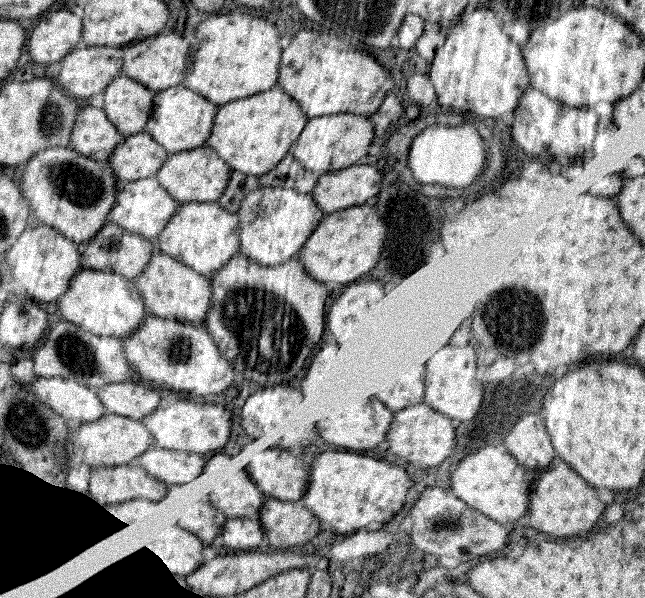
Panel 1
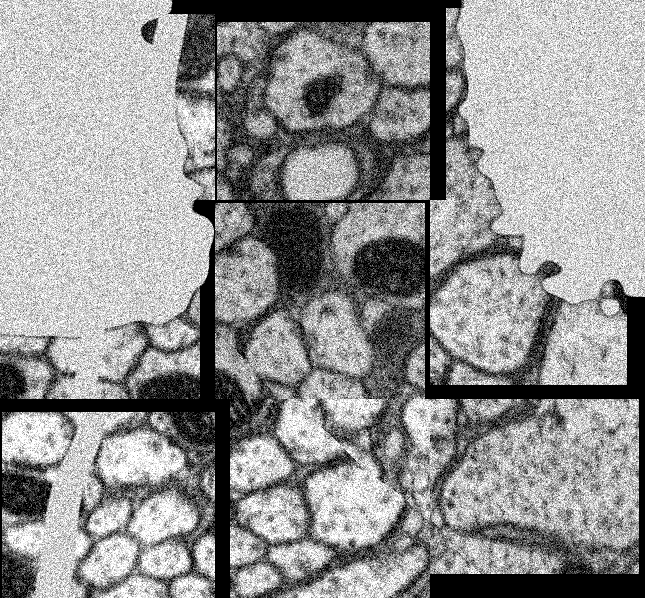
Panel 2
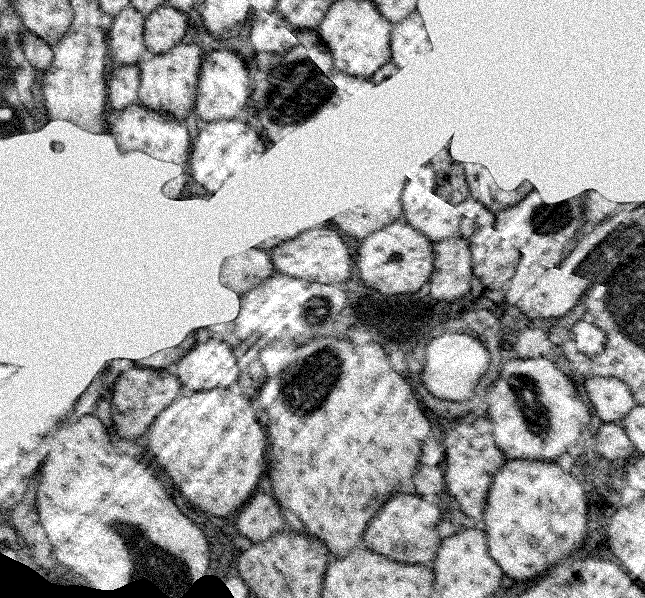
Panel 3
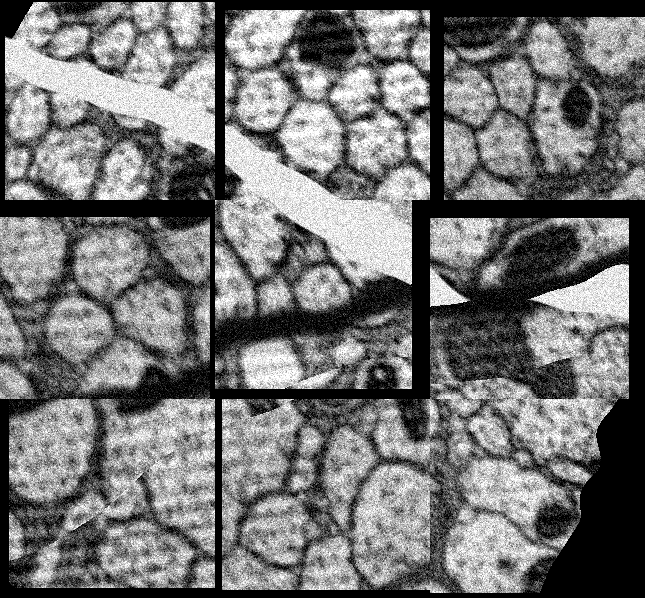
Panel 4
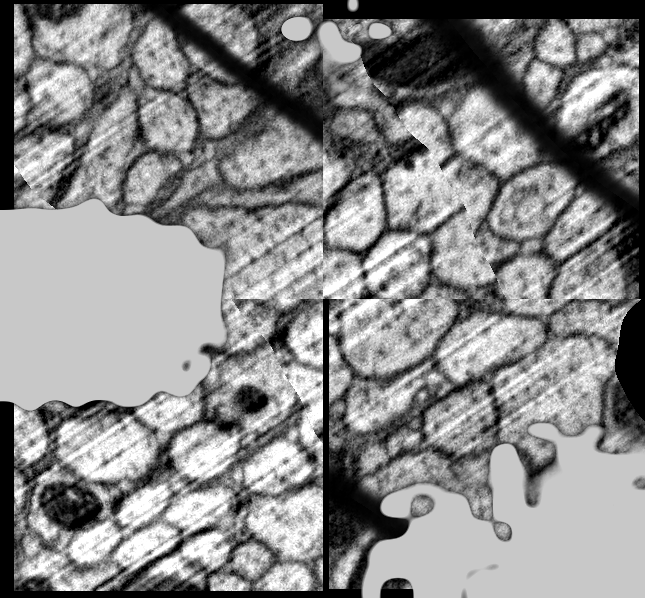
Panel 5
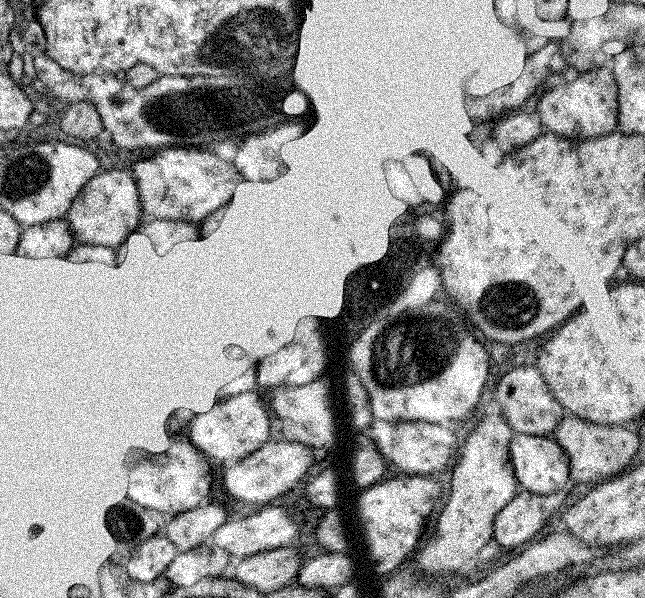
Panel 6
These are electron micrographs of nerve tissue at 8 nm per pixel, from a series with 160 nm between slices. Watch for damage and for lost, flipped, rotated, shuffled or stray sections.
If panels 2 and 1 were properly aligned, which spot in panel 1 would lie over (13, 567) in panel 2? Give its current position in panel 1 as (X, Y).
(55, 421)

